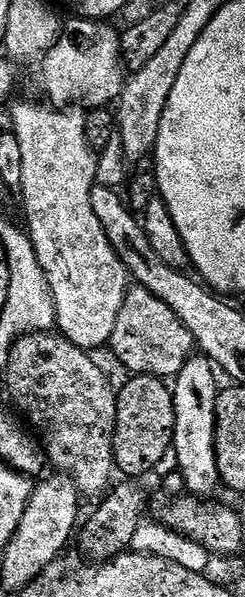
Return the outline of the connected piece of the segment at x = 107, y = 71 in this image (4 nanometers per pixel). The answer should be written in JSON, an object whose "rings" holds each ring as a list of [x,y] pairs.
{"rings":[[[80,16],[72,20],[67,32],[57,39],[56,46],[39,59],[37,90],[42,94],[40,97],[54,108],[73,108],[78,104],[85,108],[112,107],[125,91],[127,81],[121,57],[121,34],[105,20]]]}

